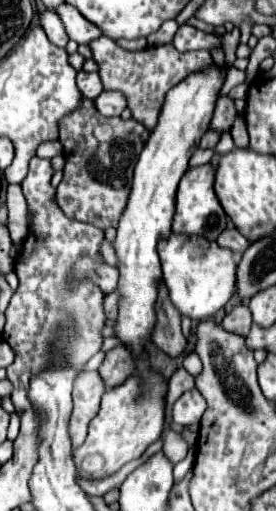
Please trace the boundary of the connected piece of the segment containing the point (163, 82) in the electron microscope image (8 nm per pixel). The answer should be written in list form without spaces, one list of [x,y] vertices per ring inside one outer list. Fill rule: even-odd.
[[[99,37],[95,39],[95,43],[89,43],[91,51],[93,51],[93,59],[99,65],[99,75],[103,81],[103,89],[109,91],[121,91],[127,101],[129,101],[129,109],[133,113],[133,119],[137,119],[139,123],[143,123],[147,129],[153,129],[165,99],[165,93],[179,83],[181,79],[185,79],[185,75],[207,67],[213,59],[209,55],[209,51],[201,49],[201,51],[187,51],[187,53],[179,53],[171,43],[169,45],[159,45],[159,47],[147,47],[143,51],[131,53],[121,49],[113,39],[109,37]]]

